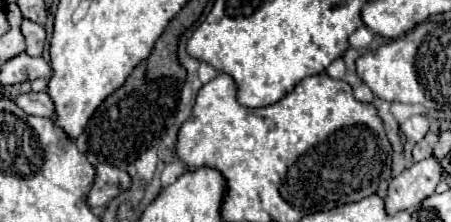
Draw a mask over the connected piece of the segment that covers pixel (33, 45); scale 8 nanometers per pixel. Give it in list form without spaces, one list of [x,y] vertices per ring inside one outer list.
[[[23,20],[21,32],[23,32],[25,42],[27,42],[27,50],[25,50],[25,52],[27,52],[29,56],[41,56],[43,44],[45,44],[45,38],[47,38],[43,26],[39,26],[39,24],[35,24],[35,22],[29,22],[29,20]]]

